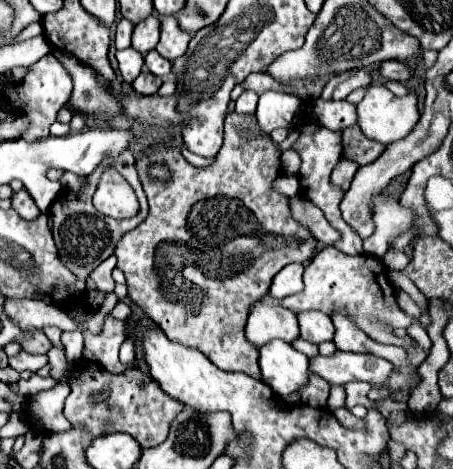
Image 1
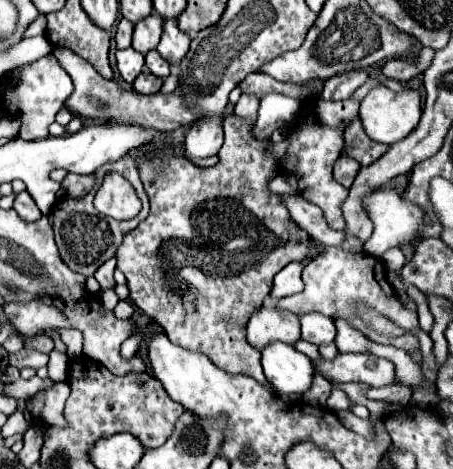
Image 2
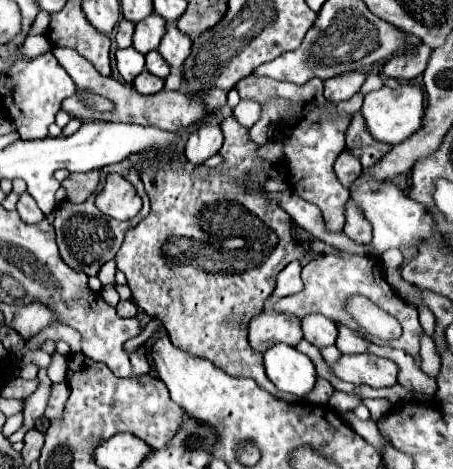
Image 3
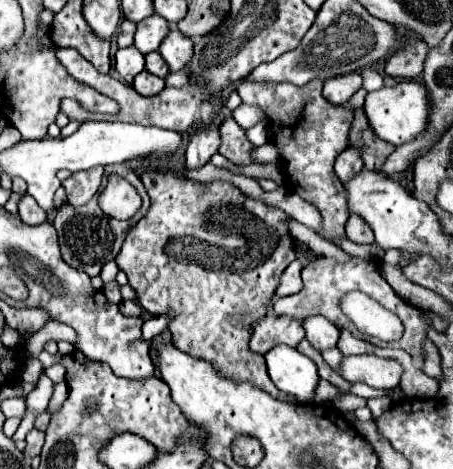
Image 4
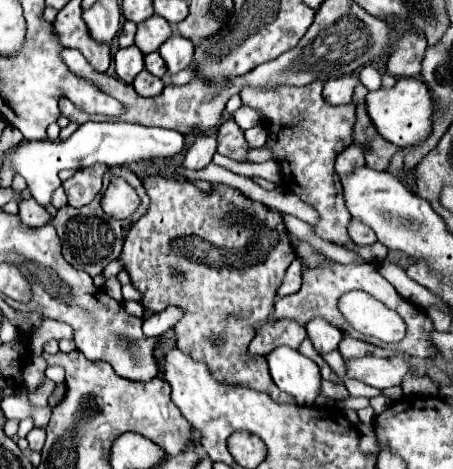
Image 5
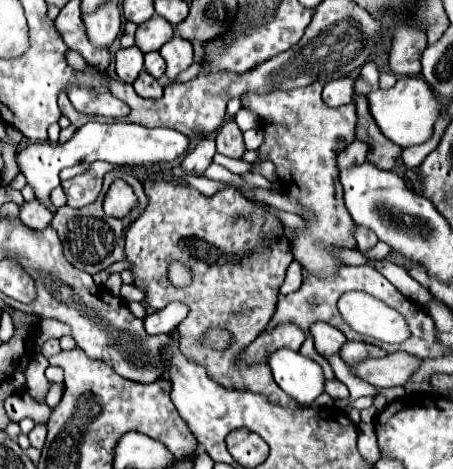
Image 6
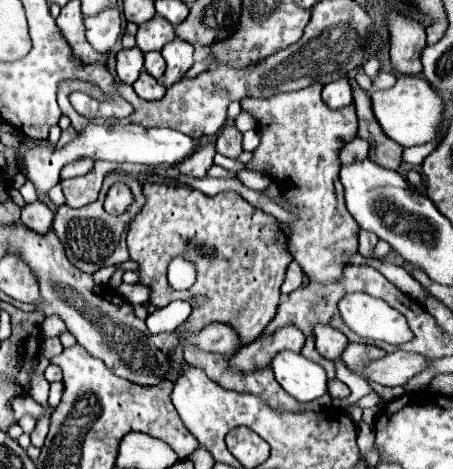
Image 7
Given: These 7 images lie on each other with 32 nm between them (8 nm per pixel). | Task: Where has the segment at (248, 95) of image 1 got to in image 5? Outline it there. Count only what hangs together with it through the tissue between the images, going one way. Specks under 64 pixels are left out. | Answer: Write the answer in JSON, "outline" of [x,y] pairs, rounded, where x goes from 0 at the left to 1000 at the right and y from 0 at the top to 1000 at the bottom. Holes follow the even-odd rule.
{"outline":[[[530,226],[530,230],[517,239],[517,256],[521,256],[521,264],[525,264],[534,277],[547,277],[547,273],[565,269],[565,264],[578,256],[578,247],[570,243],[570,235],[561,235],[561,230],[552,230],[552,226]]]}

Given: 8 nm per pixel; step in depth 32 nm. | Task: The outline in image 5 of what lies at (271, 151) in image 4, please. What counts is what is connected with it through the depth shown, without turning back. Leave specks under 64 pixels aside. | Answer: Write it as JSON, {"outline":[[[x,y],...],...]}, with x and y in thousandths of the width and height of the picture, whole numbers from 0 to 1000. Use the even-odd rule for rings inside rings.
{"outline":[[[587,313],[552,318],[545,328],[545,337],[550,345],[578,348],[600,341],[600,324],[594,316]]]}

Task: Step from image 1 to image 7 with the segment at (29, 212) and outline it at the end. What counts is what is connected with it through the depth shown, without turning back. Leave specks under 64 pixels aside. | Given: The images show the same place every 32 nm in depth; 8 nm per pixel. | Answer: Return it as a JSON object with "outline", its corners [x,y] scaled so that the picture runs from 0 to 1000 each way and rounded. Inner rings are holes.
{"outline":[[[84,426],[49,443],[49,478],[57,478],[75,495],[88,495],[88,499],[106,495],[115,482],[115,469],[119,469],[119,452]]]}

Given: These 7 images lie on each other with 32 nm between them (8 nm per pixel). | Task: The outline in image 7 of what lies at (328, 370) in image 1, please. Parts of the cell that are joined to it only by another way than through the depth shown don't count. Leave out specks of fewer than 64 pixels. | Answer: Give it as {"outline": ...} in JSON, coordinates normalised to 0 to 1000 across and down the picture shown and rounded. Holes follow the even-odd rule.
{"outline":[[[879,746],[870,755],[852,755],[839,768],[812,772],[799,785],[799,802],[843,823],[892,823],[914,797],[936,789],[940,772],[945,768],[936,768],[936,759]]]}

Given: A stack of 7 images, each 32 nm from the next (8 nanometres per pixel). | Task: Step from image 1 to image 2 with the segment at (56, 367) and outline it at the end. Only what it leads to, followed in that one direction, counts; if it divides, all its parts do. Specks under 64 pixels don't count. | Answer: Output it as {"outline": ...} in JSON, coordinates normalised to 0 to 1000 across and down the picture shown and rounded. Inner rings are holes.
{"outline":[[[115,746],[106,759],[110,759],[106,802],[119,814],[141,814],[146,810],[146,797],[150,797],[150,763],[146,763],[146,755],[137,755],[128,746]]]}

